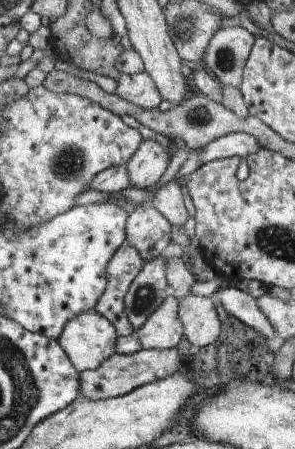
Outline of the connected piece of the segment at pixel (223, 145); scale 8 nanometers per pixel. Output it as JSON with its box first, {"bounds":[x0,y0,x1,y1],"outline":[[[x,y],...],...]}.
{"bounds":[199,132,261,165],"outline":[[[232,132],[210,141],[208,145],[200,148],[199,165],[229,158],[230,156],[247,157],[252,153],[258,153],[261,149],[253,134],[244,132]]]}

